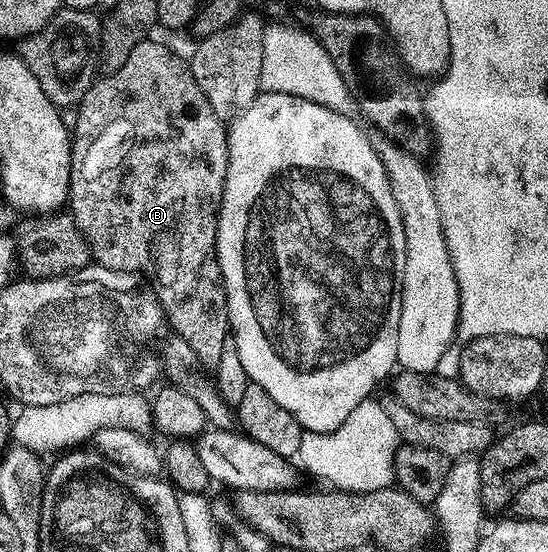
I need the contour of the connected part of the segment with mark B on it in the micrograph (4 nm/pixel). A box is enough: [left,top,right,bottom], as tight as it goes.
[69,39,229,371]

